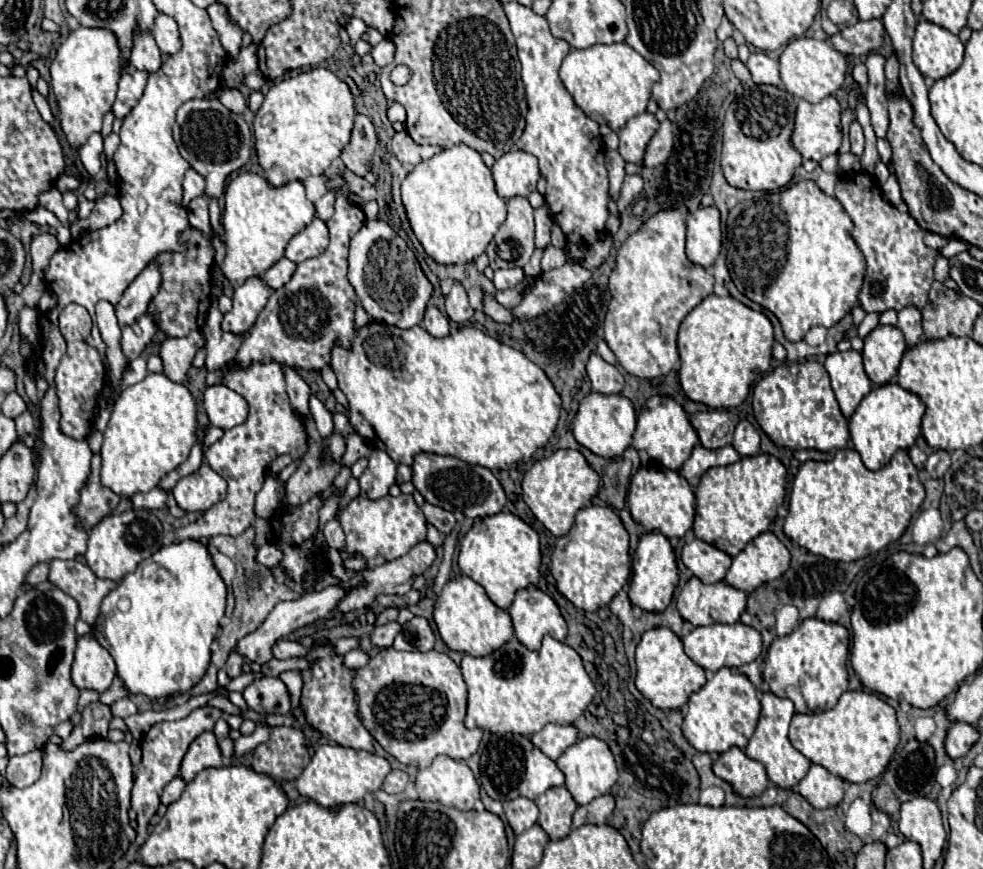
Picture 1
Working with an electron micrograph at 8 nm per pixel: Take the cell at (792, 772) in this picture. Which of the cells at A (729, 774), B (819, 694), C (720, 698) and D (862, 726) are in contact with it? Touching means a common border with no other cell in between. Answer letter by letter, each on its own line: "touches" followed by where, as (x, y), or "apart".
A: touches (758, 761)
B: touches (784, 697)
C: touches (757, 721)
D: touches (793, 745)

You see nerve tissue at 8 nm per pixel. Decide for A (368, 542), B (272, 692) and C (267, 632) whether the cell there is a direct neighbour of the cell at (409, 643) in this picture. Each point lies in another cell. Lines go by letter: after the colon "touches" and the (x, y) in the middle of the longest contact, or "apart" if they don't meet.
A: apart
B: apart
C: apart

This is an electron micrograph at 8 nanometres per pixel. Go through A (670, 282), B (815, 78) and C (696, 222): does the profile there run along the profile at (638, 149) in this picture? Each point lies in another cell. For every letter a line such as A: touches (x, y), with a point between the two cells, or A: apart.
A: apart
B: apart
C: apart

